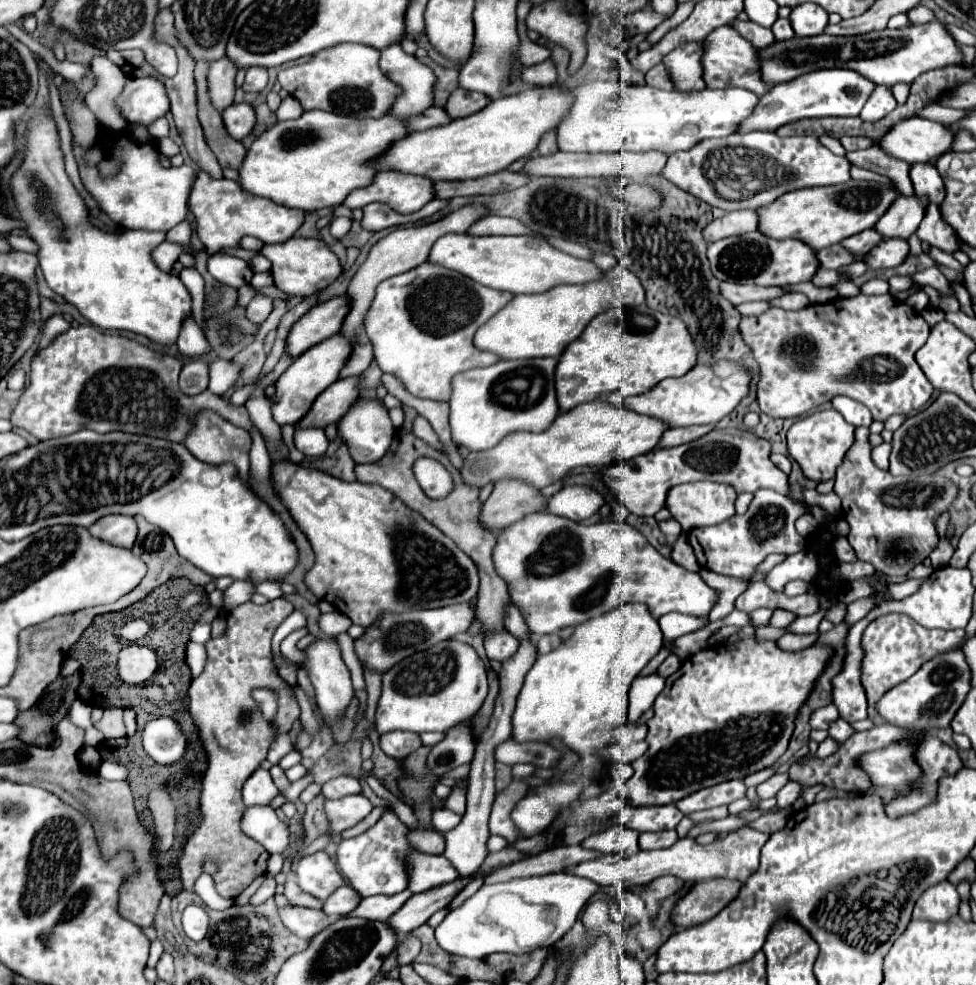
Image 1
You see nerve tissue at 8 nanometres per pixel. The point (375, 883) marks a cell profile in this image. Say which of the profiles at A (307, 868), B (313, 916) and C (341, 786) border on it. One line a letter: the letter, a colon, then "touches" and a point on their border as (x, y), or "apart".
A: touches (337, 866)
B: apart
C: apart

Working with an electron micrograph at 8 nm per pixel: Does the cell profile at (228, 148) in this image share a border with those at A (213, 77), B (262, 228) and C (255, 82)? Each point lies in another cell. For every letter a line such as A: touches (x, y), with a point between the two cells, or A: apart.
A: touches (208, 93)
B: touches (230, 179)
C: apart

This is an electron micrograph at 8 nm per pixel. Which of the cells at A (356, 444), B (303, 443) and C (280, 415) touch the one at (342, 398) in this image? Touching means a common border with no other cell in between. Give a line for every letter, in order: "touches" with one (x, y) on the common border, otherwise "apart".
A: touches (347, 410)
B: touches (311, 427)
C: touches (316, 398)

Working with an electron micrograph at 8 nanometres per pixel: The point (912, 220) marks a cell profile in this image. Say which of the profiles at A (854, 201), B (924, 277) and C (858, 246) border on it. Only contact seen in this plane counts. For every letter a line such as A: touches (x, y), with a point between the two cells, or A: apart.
A: touches (886, 210)
B: apart
C: touches (878, 232)

